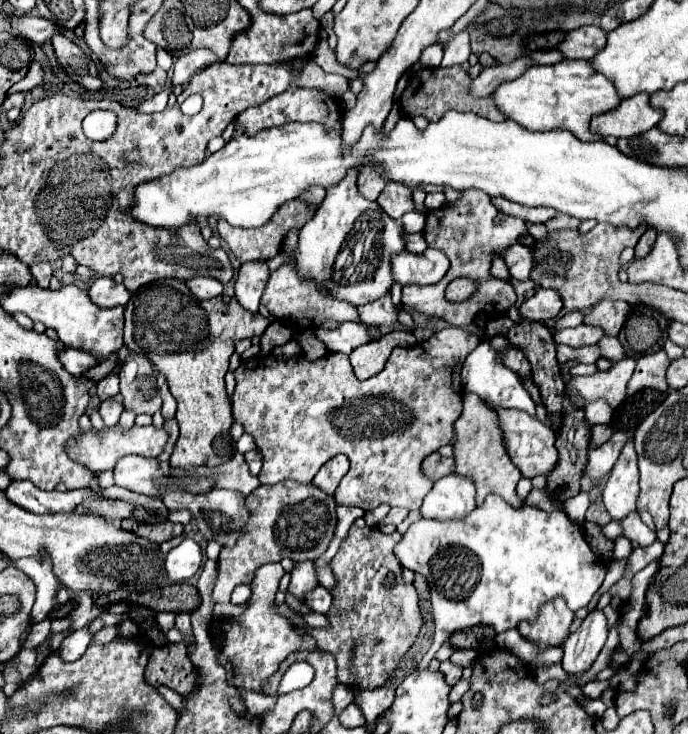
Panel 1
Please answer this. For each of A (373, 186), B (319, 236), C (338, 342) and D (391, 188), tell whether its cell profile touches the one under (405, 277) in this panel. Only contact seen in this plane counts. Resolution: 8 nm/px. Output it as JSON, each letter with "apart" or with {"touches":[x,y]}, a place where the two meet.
{"A":"apart","B":{"touches":[390,263]},"C":"apart","D":"apart"}

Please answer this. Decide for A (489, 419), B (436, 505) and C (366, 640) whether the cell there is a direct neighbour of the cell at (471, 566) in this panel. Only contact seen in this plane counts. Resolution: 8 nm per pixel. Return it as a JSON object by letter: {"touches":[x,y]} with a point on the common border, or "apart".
{"A":{"touches":[503,500]},"B":{"touches":[450,519]},"C":{"touches":[395,555]}}

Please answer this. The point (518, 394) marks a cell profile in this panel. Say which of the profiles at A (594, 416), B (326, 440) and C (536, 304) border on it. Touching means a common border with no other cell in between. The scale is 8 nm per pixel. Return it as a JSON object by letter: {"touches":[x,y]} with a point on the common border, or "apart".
{"A":"apart","B":{"touches":[462,365]},"C":"apart"}

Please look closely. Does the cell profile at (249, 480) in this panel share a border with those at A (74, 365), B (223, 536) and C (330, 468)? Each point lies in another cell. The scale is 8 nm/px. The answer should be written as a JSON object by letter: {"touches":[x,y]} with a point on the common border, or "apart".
{"A":"apart","B":{"touches":[231,490]},"C":"apart"}

